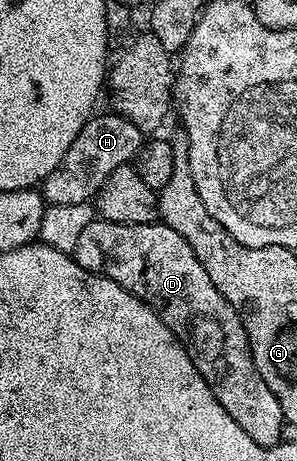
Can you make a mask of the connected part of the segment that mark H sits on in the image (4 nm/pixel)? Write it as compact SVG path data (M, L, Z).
M94 114L79 130L75 142L71 142L71 150L63 154L63 162L51 170L51 174L40 185L39 191L45 197L46 205L58 204L68 206L75 202L90 203L97 191L111 178L111 170L119 170L119 166L136 161L137 151L141 149L143 135L139 126L120 114L100 116Z

